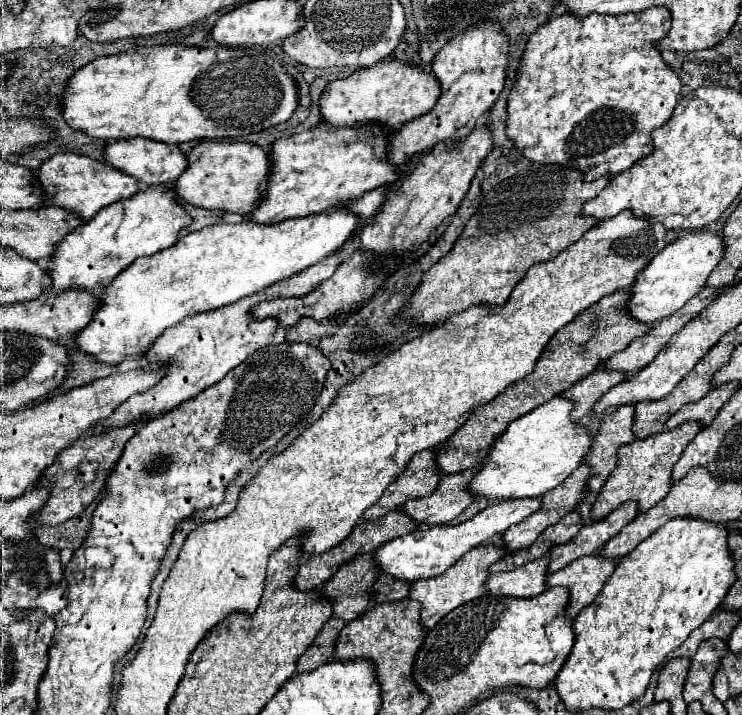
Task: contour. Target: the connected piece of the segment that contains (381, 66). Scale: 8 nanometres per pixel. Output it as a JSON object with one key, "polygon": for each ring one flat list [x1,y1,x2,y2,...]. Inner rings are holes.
{"polygon":[[389,57,373,67,359,69,343,79,331,81,321,95,319,107,323,119,327,123,333,123,335,127,363,125,369,121,377,121,383,123,389,131,397,131,413,117,429,113,431,107,435,107,437,99,439,99,439,81,437,77,433,77,433,73,415,63,405,63]]}

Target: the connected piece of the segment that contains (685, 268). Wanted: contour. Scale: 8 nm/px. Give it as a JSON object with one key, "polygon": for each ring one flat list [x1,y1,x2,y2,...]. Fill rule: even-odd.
{"polygon":[[697,231,697,233,683,233,683,237,677,237,673,243,669,243,663,251,655,255,655,259,639,273,635,285,631,287,631,301,629,301,629,313,631,317,643,321,643,323,655,323,661,321,673,313,677,313,691,297,695,297,703,287,707,285,709,273,719,265,723,257,723,239,717,233,711,231]]}

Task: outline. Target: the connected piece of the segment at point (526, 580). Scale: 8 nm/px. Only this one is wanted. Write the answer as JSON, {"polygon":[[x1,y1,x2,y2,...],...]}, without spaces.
{"polygon":[[545,555,535,559,519,569,495,573,487,579,487,587,491,595,507,595,507,597,535,597,547,589,547,565,551,557]]}

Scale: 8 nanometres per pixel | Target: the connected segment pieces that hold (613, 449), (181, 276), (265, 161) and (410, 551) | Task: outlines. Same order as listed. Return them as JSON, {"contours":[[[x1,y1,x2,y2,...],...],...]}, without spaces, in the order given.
{"contours":[[[623,405,611,415,605,415,601,419,601,427,595,435,595,445,591,447,589,455,585,457,585,463,591,465,593,475,587,483,589,493,599,493,605,485,607,477,613,473,613,469,619,463,617,451,619,447,633,443,637,437,633,433,633,421,635,421,635,407]],[[343,205,329,211,321,211,309,217,285,219,273,225,243,221,243,223,217,223,201,231,181,237,175,245,151,255,135,259,119,277,103,289,101,307,95,313,95,319,77,335,77,345,85,353,91,353,103,363,123,363,123,361,141,361,143,353,151,343,169,327,181,323,185,317,219,309,229,303,235,303,247,295,259,293,279,281,287,281,291,275,305,271,307,267,323,261,325,257,337,253,343,243,355,233,359,217,345,209]],[[199,143,187,155,189,167,177,179,177,195,203,209,215,209,221,213,235,213,247,217,259,205,267,191,271,157,269,153,253,143]],[[525,497,525,499,509,499,501,501,495,505,489,505,487,509,479,511,475,517,469,521,463,521,459,525,435,525,435,527,425,527,415,533,409,533,405,537,391,539,387,545,379,547,375,551,375,561,381,567,381,571,389,571,397,579,405,581,417,581,417,579,429,579,445,573,455,561,459,561,469,549,479,547,493,535,505,533,511,525,521,523,527,519,531,513,541,509,541,499,539,497]]]}

